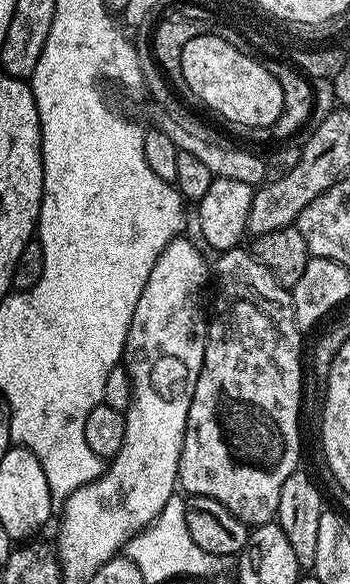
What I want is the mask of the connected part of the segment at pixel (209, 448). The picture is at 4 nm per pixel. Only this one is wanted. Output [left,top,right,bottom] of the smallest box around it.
[177,248,303,526]

